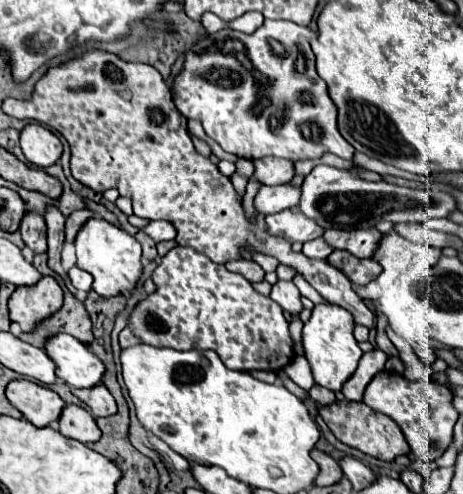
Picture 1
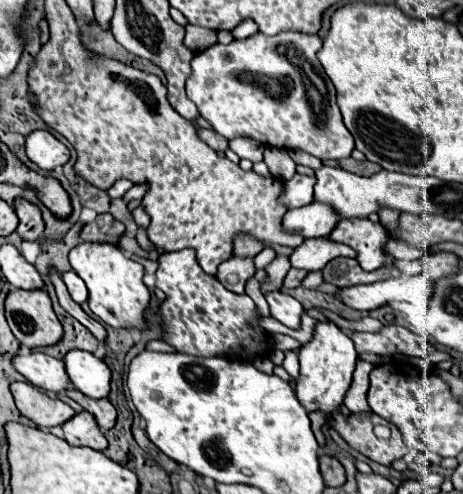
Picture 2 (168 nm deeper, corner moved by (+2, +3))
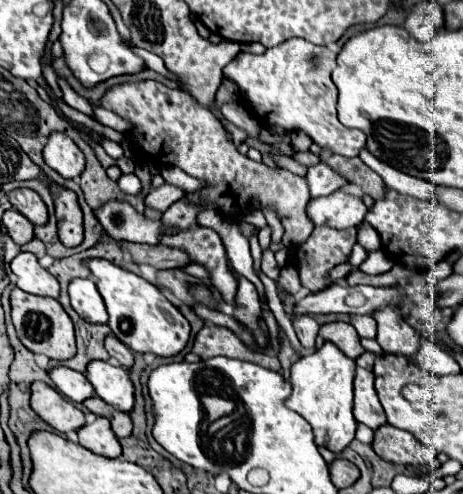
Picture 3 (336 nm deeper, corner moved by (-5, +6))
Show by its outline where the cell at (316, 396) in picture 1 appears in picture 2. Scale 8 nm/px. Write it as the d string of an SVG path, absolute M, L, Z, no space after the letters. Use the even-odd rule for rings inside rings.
M314 411L309 414L309 418L311 421L311 427L316 437L316 440L319 446L322 447L325 444L325 437L321 431L321 426L326 423L324 415L322 415L320 411Z

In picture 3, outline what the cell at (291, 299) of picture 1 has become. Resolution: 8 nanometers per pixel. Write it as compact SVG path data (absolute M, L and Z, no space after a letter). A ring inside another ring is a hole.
M291 314L291 322L293 322L293 328L297 332L297 338L299 338L301 346L307 348L307 350L313 350L317 330L319 330L317 320L309 314Z

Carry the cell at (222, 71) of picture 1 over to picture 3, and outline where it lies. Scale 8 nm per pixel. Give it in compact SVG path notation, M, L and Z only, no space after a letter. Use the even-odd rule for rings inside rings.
M289 38L275 48L267 48L263 54L239 52L223 68L223 78L237 86L251 114L261 124L269 128L283 128L285 132L303 130L315 144L331 150L333 154L359 156L365 148L365 136L337 120L337 88L331 80L333 68L335 54L327 46L319 46L303 38Z

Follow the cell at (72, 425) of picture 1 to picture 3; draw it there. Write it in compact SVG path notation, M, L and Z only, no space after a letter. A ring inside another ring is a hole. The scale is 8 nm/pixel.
M97 418L91 424L85 424L77 430L79 444L91 450L93 454L101 454L107 458L117 458L121 454L121 444L107 418Z

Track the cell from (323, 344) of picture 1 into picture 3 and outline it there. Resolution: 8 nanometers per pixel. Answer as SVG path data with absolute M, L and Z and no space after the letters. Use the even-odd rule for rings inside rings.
M327 340L319 350L301 356L291 366L291 386L293 392L285 400L285 406L299 412L313 428L317 446L327 446L339 454L353 438L357 420L353 418L353 378L357 362L345 356L331 340Z

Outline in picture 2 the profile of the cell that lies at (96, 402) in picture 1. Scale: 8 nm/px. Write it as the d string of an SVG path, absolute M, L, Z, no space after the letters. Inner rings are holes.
M68 389L66 395L72 401L76 401L84 411L88 411L90 415L94 415L96 423L104 431L108 431L108 429L114 427L114 423L116 423L116 409L114 409L114 405L108 399L88 399L86 395L80 395L80 391L76 391L76 389Z

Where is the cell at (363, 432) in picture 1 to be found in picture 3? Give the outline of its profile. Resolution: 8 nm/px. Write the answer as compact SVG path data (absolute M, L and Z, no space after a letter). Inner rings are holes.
M383 424L375 430L373 438L373 450L379 458L391 462L391 464L425 464L427 458L427 448L419 444L409 432L399 430L391 424Z

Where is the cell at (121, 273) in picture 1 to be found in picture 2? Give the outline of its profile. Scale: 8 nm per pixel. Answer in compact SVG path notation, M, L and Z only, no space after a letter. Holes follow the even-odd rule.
M80 243L70 251L70 265L72 271L64 273L62 281L72 301L82 305L88 299L90 311L114 329L148 329L144 313L150 305L150 291L142 283L144 269L140 263L126 257L120 247L110 243Z

